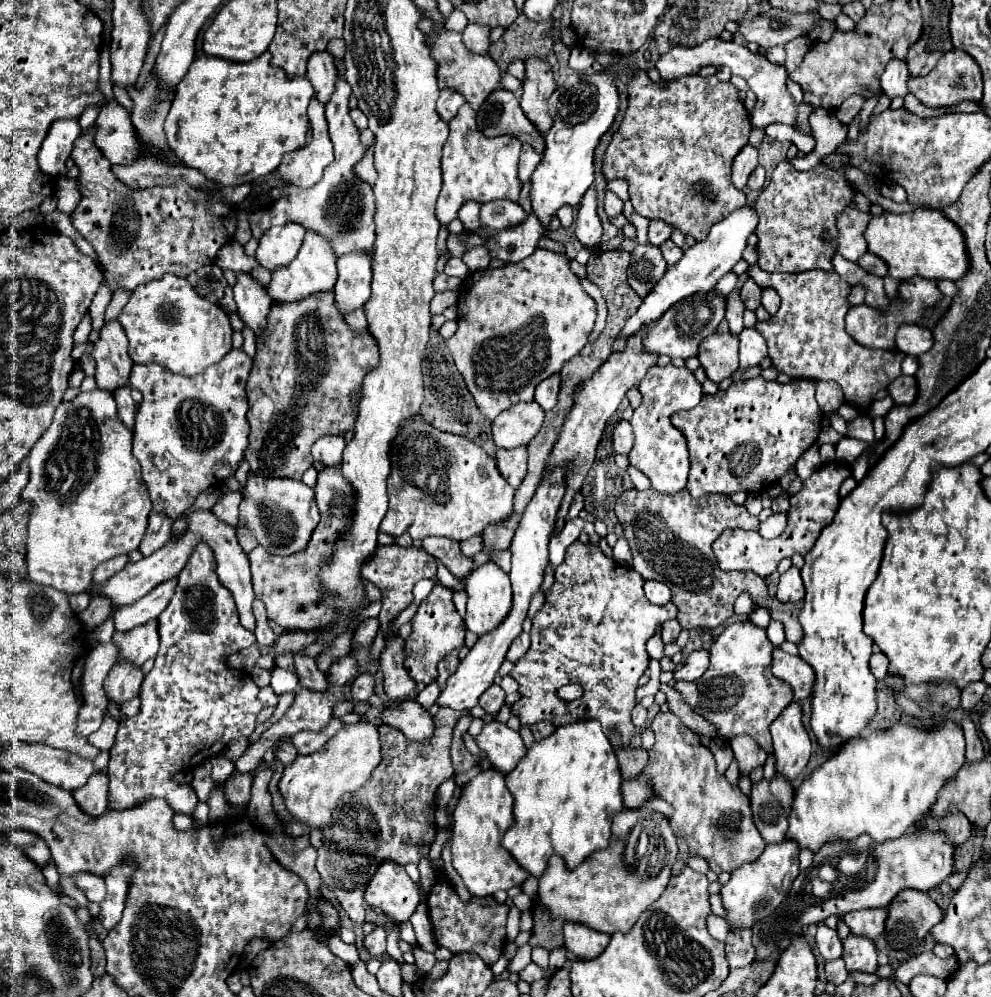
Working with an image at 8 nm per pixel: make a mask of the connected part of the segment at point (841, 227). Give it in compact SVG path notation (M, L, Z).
M852 207L844 209L844 213L836 217L836 225L838 225L836 253L838 255L842 255L848 261L858 261L858 257L862 257L868 251L864 241L864 229L868 221L870 221L870 213L862 213Z

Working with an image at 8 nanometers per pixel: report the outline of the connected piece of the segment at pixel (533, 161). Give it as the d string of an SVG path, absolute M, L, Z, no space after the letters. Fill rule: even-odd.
M522 145L522 153L520 153L520 183L526 183L532 175L532 171L536 169L536 165L540 163L540 155L530 147L530 145Z

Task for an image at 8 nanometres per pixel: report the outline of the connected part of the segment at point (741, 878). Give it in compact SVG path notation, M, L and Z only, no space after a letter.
M782 841L776 845L766 845L762 855L748 865L742 865L740 869L734 869L730 873L730 881L722 885L720 889L720 899L722 907L726 909L726 923L730 931L740 931L740 929L752 929L756 921L762 921L764 917L772 915L784 901L786 893L790 889L784 889L786 875L796 877L800 873L798 869L798 845L792 841Z

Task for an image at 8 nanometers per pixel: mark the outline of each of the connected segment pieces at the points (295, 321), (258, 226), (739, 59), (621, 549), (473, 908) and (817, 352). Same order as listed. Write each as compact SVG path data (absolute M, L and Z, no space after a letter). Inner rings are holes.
M312 293L302 301L274 305L268 313L268 329L264 337L258 341L258 353L254 359L252 373L248 377L246 395L250 405L262 395L274 401L274 413L270 421L254 421L250 425L248 447L244 451L244 459L250 463L250 471L258 477L288 477L288 479L302 479L302 473L312 467L310 447L322 435L344 435L348 429L354 427L358 417L358 409L352 405L350 395L362 389L362 379L368 369L378 365L378 345L374 337L366 331L354 335L344 317L338 313L334 305L334 293Z
M336 63L338 71L342 73L336 81L336 91L332 99L326 103L326 121L328 121L328 135L334 143L334 161L324 169L322 179L310 187L310 189L298 189L298 187L270 187L262 193L258 193L254 199L242 201L242 211L248 215L248 223L252 229L252 237L260 239L262 233L274 225L286 225L288 221L296 221L304 225L306 231L320 233L322 237L328 237L328 243L332 245L332 251L336 257L342 257L352 251L370 253L374 249L374 193L372 185L364 183L354 175L354 165L364 157L366 147L360 143L360 131L350 121L348 115L348 97L352 89L348 87L344 79L344 63Z
M716 37L716 39L708 39L702 45L694 45L694 47L676 45L668 53L662 53L660 59L656 61L656 69L660 71L660 75L664 79L676 79L676 77L684 77L684 75L696 75L700 71L700 67L704 67L704 65L716 65L716 67L728 65L734 75L740 75L742 79L746 79L748 87L756 93L756 99L758 99L756 105L754 105L754 109L752 109L752 113L750 113L752 127L764 129L766 125L776 123L776 121L786 123L786 125L798 123L800 129L802 129L802 133L812 135L808 117L812 115L814 109L810 105L806 105L806 103L796 105L794 97L786 89L786 79L788 79L786 69L778 67L778 65L772 65L764 55L752 53L744 45L738 45L738 43L732 43L732 41L722 41L722 39Z
M624 537L618 539L618 543L614 545L614 559L618 563L622 563L624 567L630 567L632 565L632 553L630 553L630 547L628 547L628 541Z
M440 879L428 895L428 913L438 947L446 947L452 953L462 953L462 951L478 953L488 967L492 967L502 955L506 945L506 929L504 929L508 917L506 903L498 903L492 897L470 899L470 903L462 903L454 893L454 889Z
M755 264L748 267L747 274L760 287L772 287L778 291L782 299L776 315L754 325L754 329L766 339L768 357L772 359L772 367L776 371L794 379L832 379L844 389L846 401L858 409L868 409L872 395L886 389L886 385L902 373L900 363L904 353L862 347L844 331L844 315L850 309L848 293L852 287L840 281L834 271L812 269L794 274L769 273Z

